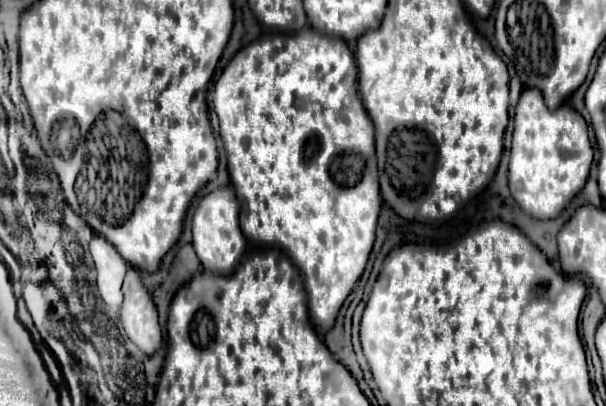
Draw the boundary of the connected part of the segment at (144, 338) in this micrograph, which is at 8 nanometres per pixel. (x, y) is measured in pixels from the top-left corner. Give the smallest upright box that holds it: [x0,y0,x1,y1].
[121,267,161,355]

